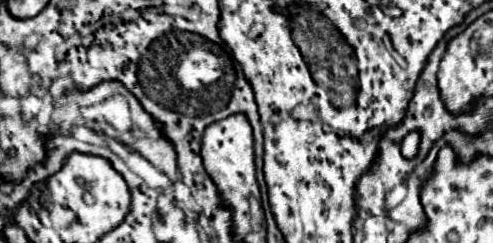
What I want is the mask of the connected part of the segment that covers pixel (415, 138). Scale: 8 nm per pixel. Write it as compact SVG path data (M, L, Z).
M412 131L412 133L408 133L408 135L404 137L404 141L402 141L402 155L404 155L406 159L410 159L410 157L416 155L416 151L418 151L418 141L420 141L418 131Z

